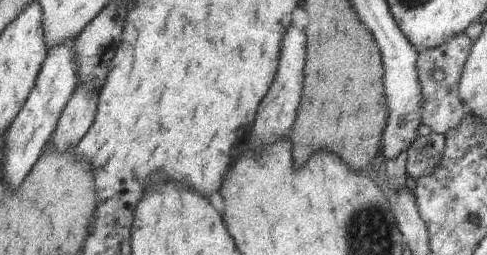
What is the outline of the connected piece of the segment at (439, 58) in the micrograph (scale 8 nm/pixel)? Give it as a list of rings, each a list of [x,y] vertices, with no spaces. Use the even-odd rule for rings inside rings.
[[[463,30],[437,47],[425,48],[416,52],[415,71],[422,101],[420,122],[437,135],[443,136],[449,130],[456,128],[465,115],[464,104],[458,96],[458,81],[471,44],[471,40]]]

